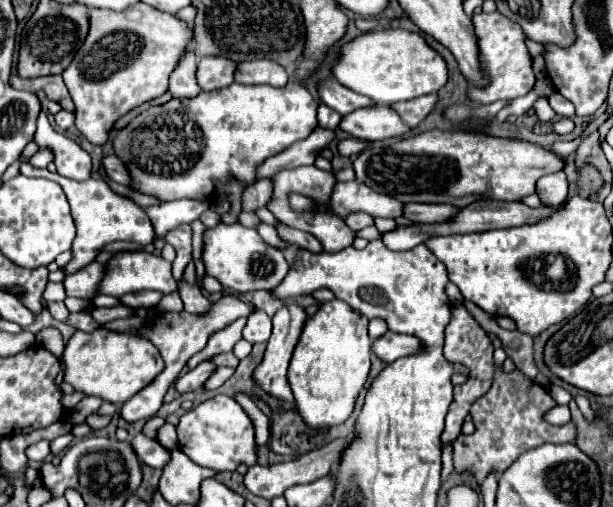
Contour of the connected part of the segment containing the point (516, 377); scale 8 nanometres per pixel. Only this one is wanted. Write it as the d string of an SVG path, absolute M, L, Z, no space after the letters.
M496 363L490 391L474 401L474 405L470 407L476 431L472 435L460 435L452 445L454 471L470 473L476 483L482 485L490 473L504 473L518 459L520 453L536 445L576 441L578 431L574 421L568 421L566 425L550 425L548 421L544 421L546 411L550 411L552 407L556 407L556 401L542 385L538 385L534 379L526 377L518 369L514 369L512 373L504 373L502 365Z

